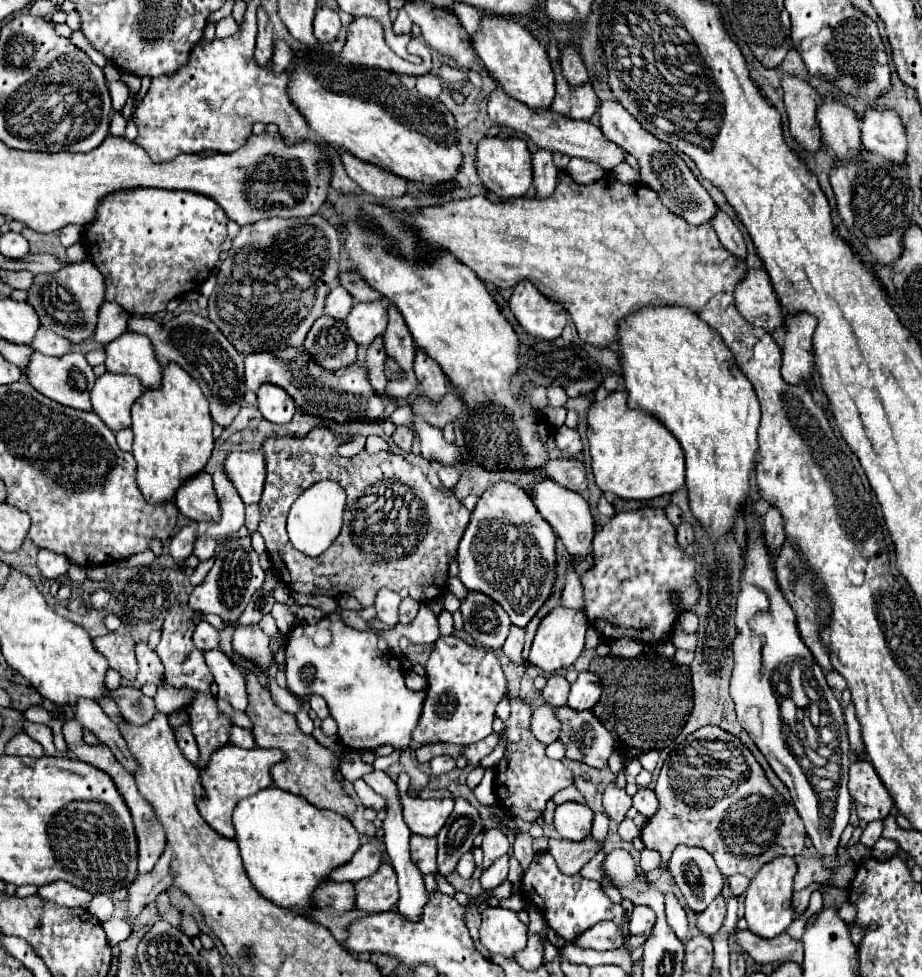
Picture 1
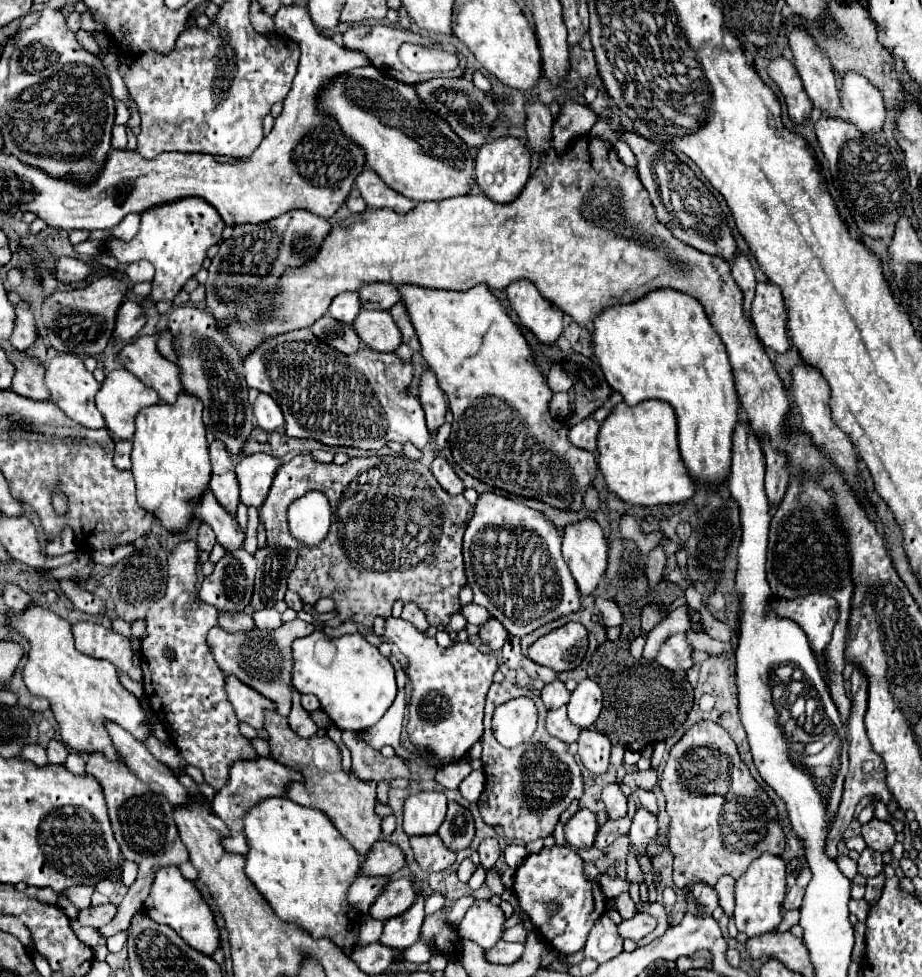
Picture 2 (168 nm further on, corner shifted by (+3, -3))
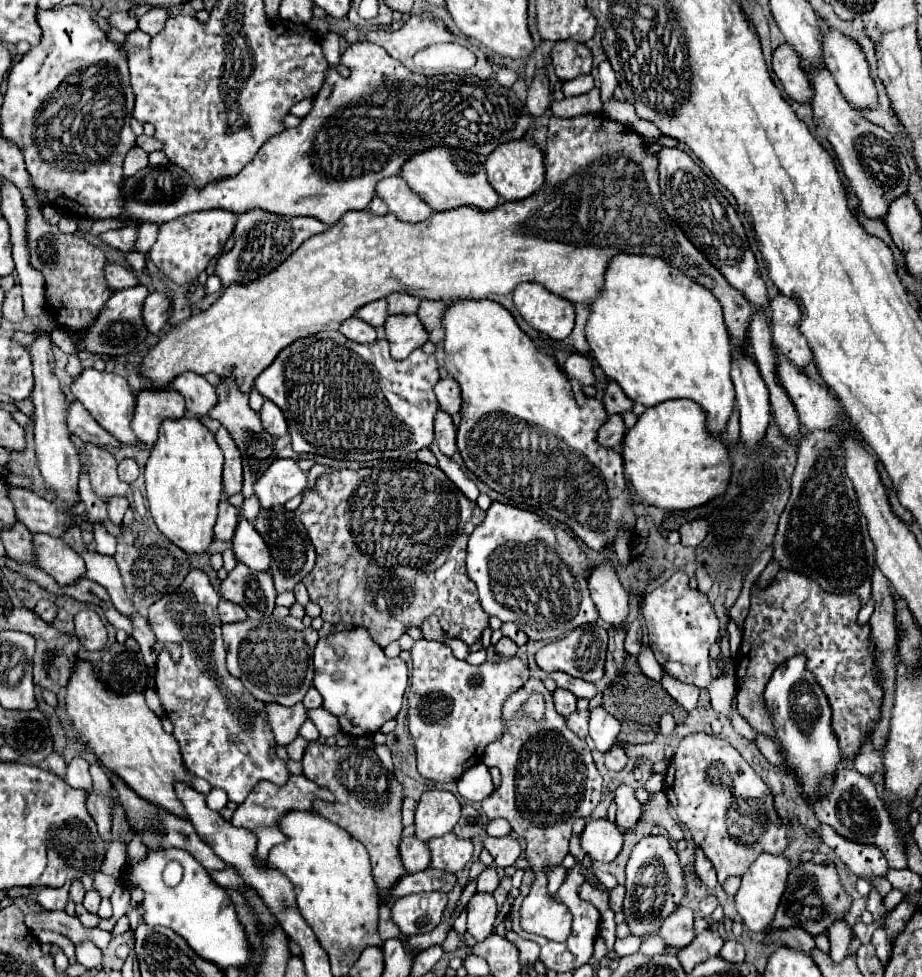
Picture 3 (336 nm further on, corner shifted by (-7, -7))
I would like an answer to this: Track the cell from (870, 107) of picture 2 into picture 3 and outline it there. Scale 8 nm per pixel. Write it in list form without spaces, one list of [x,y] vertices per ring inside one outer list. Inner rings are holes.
[[[825,22],[821,24],[821,32],[823,32],[823,62],[825,62],[825,68],[835,76],[835,80],[837,80],[843,96],[847,98],[847,102],[853,104],[853,106],[859,106],[859,108],[877,104],[877,90],[875,90],[875,84],[869,76],[869,64],[865,60],[861,46],[855,40],[851,40],[849,36],[845,36],[843,32],[829,28]]]

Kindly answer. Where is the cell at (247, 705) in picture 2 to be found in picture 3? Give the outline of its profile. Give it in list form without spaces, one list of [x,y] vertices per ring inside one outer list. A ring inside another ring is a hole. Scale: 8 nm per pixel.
[[[267,704],[267,712],[275,740],[281,746],[291,744],[299,736],[299,730],[307,720],[307,708],[303,704],[295,704],[291,708],[279,704]]]

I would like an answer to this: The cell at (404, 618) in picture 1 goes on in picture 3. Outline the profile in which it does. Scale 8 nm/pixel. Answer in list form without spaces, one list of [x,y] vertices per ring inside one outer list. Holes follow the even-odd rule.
[[[429,616],[429,618],[421,624],[421,632],[423,632],[423,638],[427,638],[427,640],[445,642],[445,632],[441,630],[439,620],[435,620],[435,616]]]

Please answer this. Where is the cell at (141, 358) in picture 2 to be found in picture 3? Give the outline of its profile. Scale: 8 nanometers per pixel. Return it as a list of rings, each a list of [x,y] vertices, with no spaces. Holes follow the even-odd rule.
[[[183,372],[171,384],[187,400],[187,416],[205,416],[217,404],[217,390],[203,376]]]

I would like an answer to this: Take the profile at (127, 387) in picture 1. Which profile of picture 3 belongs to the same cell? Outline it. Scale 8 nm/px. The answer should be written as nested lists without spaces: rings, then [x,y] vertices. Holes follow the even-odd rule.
[[[141,390],[131,426],[141,442],[153,446],[159,438],[161,422],[165,418],[179,420],[185,412],[185,400],[177,390]]]

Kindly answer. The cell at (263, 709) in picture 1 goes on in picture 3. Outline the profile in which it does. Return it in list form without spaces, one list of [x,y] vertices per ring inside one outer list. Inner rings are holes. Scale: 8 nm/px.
[[[311,742],[303,754],[303,774],[313,780],[317,786],[327,788],[335,796],[333,812],[327,814],[329,820],[339,824],[347,830],[353,838],[361,840],[371,856],[373,876],[385,902],[389,890],[395,886],[399,876],[405,874],[403,862],[399,858],[399,842],[401,842],[401,800],[403,800],[403,786],[397,782],[395,774],[391,774],[377,754],[365,746],[327,746]],[[339,772],[339,776],[337,776]]]

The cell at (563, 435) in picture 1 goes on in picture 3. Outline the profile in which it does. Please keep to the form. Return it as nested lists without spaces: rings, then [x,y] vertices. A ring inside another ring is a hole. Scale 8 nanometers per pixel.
[[[609,416],[609,420],[599,428],[599,444],[603,446],[611,446],[611,448],[619,448],[621,442],[623,442],[623,436],[625,436],[627,428],[623,424],[623,418],[621,416]]]

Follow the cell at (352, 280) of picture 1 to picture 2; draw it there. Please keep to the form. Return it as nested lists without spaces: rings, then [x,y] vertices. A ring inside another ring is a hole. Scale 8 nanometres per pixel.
[[[371,282],[359,288],[361,306],[369,310],[389,310],[395,302],[399,302],[399,292],[393,284],[385,282]]]

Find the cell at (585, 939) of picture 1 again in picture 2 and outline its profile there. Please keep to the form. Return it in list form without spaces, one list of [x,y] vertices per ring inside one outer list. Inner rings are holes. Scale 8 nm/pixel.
[[[639,912],[635,918],[631,920],[623,920],[619,924],[619,936],[623,940],[633,940],[633,942],[639,942],[641,938],[645,938],[647,934],[651,934],[657,926],[657,920],[649,914],[643,914]]]

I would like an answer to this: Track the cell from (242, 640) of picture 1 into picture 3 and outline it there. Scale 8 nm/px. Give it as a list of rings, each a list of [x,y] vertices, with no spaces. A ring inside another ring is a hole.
[[[223,598],[219,602],[219,616],[221,616],[223,622],[239,622],[239,620],[247,618],[243,608],[239,608],[237,604],[233,604],[229,600],[223,600]]]

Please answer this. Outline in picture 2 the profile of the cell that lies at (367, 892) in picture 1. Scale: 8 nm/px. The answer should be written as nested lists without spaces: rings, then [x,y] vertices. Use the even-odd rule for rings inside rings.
[[[389,878],[389,882],[379,892],[377,900],[371,904],[369,914],[375,920],[389,920],[393,916],[399,916],[413,904],[413,886],[407,878]]]

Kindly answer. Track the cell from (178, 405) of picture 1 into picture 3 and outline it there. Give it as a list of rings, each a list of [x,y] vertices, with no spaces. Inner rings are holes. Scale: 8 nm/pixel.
[[[197,418],[165,420],[145,466],[145,484],[151,516],[157,528],[183,552],[203,554],[213,542],[217,504],[221,500],[223,452]]]

